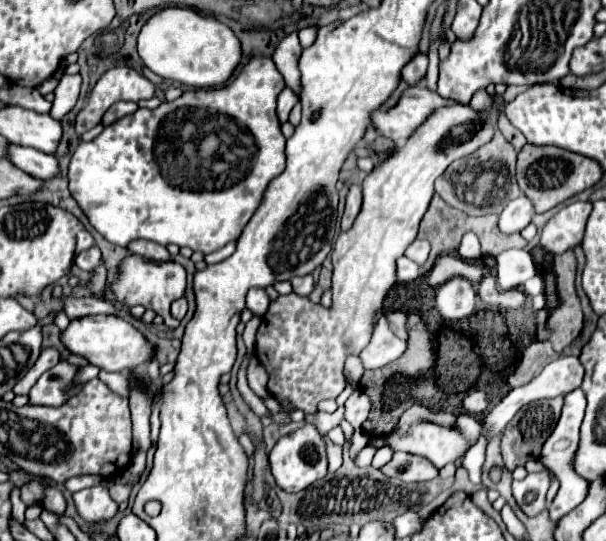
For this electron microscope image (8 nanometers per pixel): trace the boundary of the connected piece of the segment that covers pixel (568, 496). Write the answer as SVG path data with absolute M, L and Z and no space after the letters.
M562 466L562 470L554 470L560 480L560 490L550 506L550 518L558 522L562 516L566 516L574 506L578 506L586 494L588 494L588 480L578 476L572 466Z

